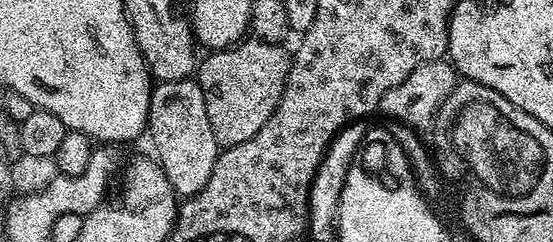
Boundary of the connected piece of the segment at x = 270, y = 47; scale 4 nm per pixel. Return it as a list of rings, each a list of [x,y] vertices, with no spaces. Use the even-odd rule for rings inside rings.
[[[250,37],[233,47],[210,51],[207,59],[205,56],[199,62],[196,82],[204,93],[208,121],[212,121],[212,133],[216,133],[219,148],[229,149],[256,137],[256,133],[260,133],[260,125],[272,117],[286,88],[286,74],[290,72],[292,55],[284,48]]]

